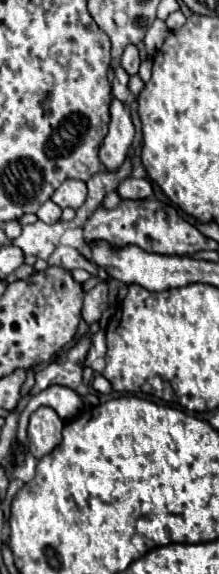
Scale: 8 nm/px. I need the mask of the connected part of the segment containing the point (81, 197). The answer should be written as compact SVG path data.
M64 180L58 190L52 196L52 202L56 202L60 208L74 208L78 210L86 200L86 184L82 180Z

